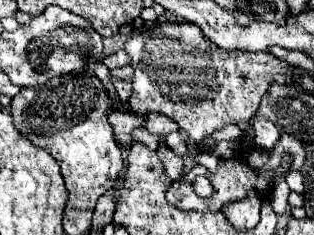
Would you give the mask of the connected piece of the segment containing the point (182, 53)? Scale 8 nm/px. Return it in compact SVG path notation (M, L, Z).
M177 24L173 28L173 32L157 32L157 26L153 28L153 34L135 34L135 36L129 36L127 42L125 42L125 52L131 56L131 66L135 70L133 74L133 94L129 98L129 104L131 104L131 110L135 112L163 112L165 116L171 116L181 130L185 130L189 134L191 140L195 142L201 142L203 138L207 138L209 134L213 134L215 130L221 130L223 126L227 124L237 124L239 120L251 120L255 114L257 114L257 108L261 104L261 98L267 94L269 86L271 84L285 84L287 82L287 62L279 60L277 56L269 54L269 52L223 52L221 48L215 48L215 44L211 44L211 40L207 40L207 36L203 36L203 32L199 32L199 28L195 28L195 24Z

